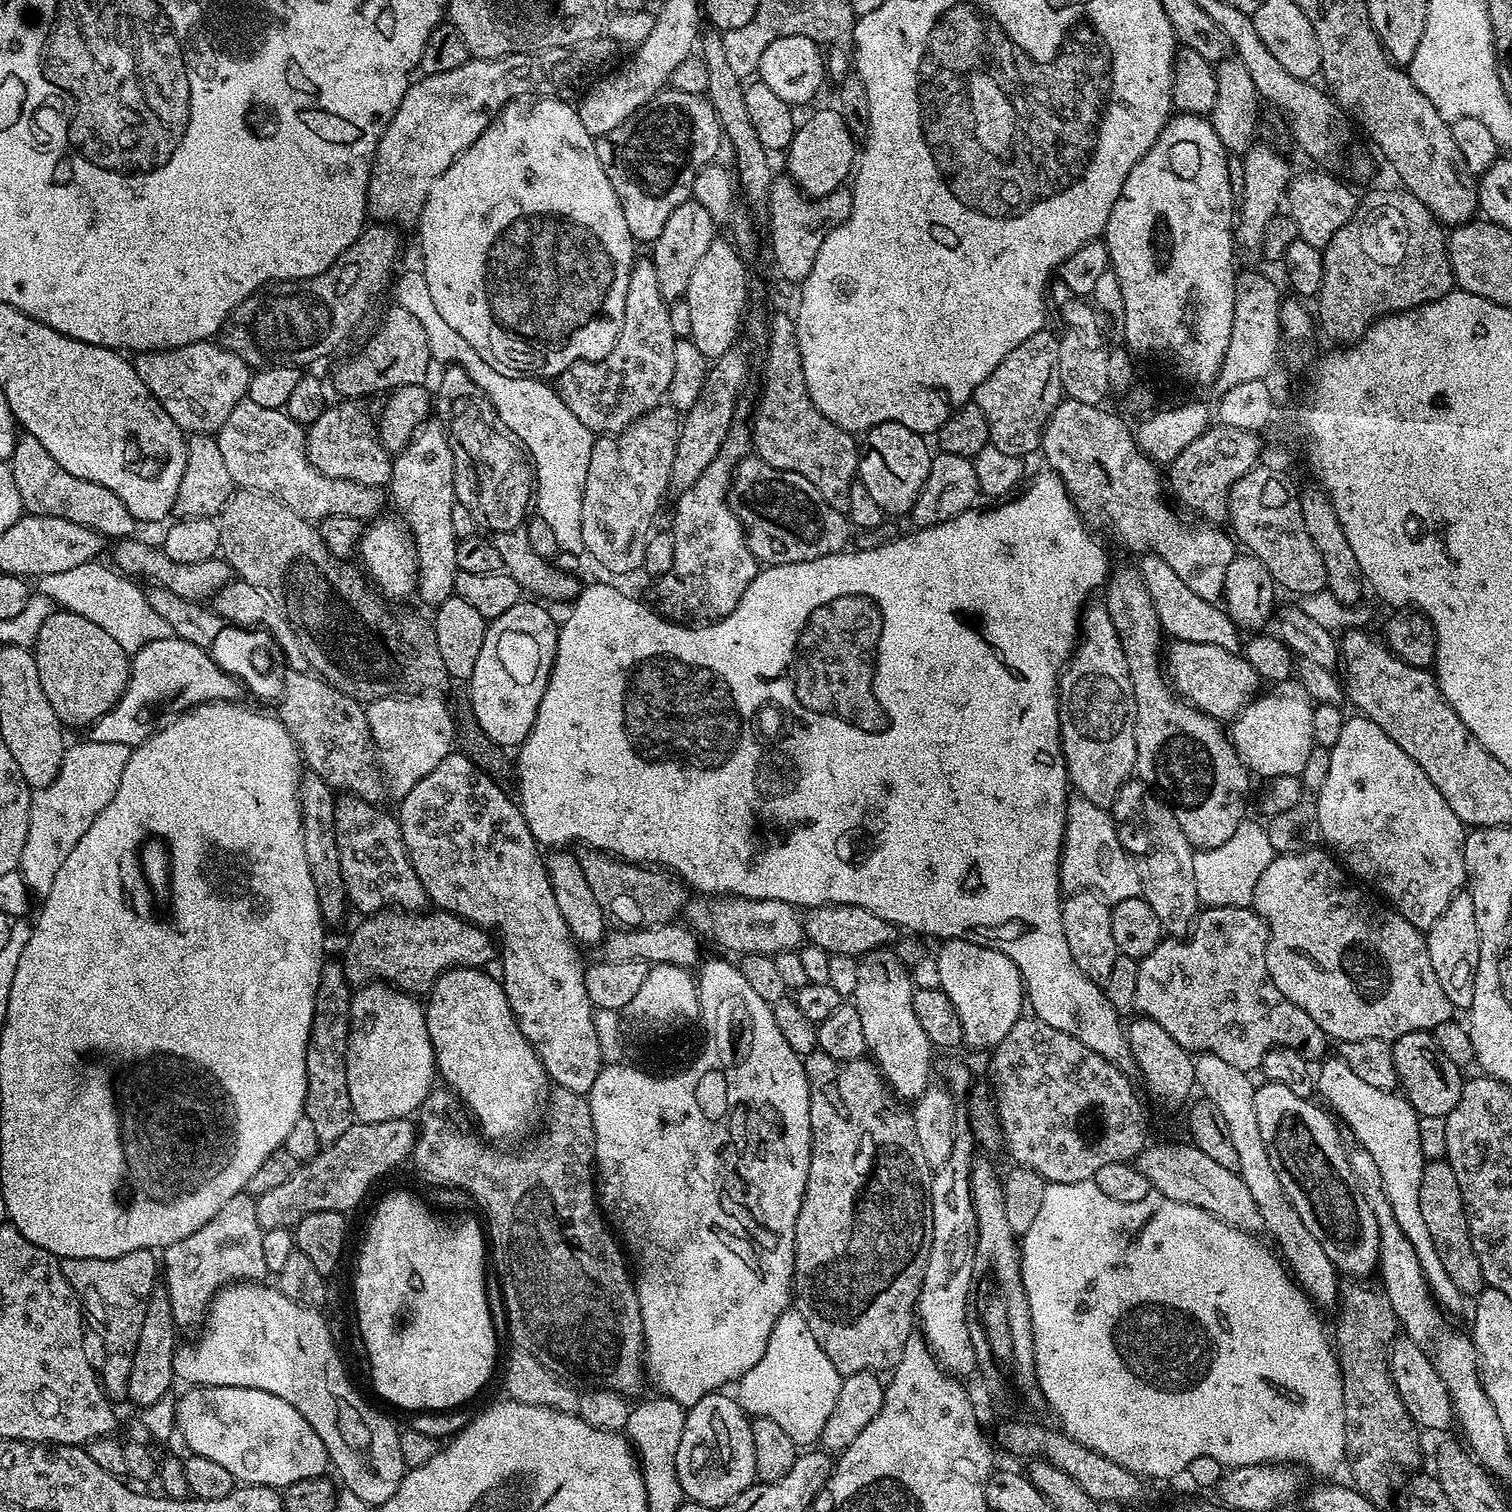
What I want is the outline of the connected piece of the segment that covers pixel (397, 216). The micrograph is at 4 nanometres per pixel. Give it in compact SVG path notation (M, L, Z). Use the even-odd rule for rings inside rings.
M597 38L575 48L519 52L497 60L470 58L458 70L413 79L376 147L368 183L369 217L389 226L415 225L434 182L487 130L505 104L521 98L575 101L613 67L616 51L615 41Z

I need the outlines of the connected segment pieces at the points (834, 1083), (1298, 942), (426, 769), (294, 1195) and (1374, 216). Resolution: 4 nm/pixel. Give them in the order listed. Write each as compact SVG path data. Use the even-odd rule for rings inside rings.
M822 1051L811 1052L803 1057L808 1089L810 1090L810 1134L812 1153L810 1154L810 1174L806 1178L806 1190L802 1206L798 1210L798 1222L794 1226L794 1278L792 1279L792 1299L794 1310L802 1314L810 1333L817 1339L818 1346L834 1364L842 1377L859 1372L883 1373L895 1368L902 1350L906 1350L906 1338L914 1334L916 1300L926 1274L928 1255L932 1245L932 1199L928 1191L932 1188L933 1169L922 1154L918 1133L914 1131L914 1118L911 1111L902 1103L899 1096L888 1087L888 1081L880 1074L871 1059L835 1060Z
M1314 847L1294 854L1273 855L1270 866L1266 866L1266 870L1262 870L1262 878L1258 880L1258 886L1254 890L1251 907L1268 926L1266 966L1270 970L1270 978L1274 982L1274 986L1278 986L1278 990L1282 990L1282 994L1286 994L1286 998L1290 998L1290 1002L1294 1002L1294 1006L1306 1010L1306 1014L1310 1014L1310 1018L1314 1018L1314 1022L1318 1022L1324 1035L1336 1042L1361 1040L1362 1038L1378 1038L1391 1042L1402 1038L1402 1034L1427 1032L1436 1028L1438 1022L1453 1019L1454 1009L1450 998L1446 998L1446 994L1442 992L1442 986L1438 986L1438 974L1434 974L1434 966L1430 966L1430 954L1425 933L1421 929L1415 928L1410 922L1406 922L1406 918L1402 918L1400 913L1391 907L1385 906L1383 903L1380 903L1381 905L1371 904L1367 896L1369 893L1363 887L1353 883L1349 873L1327 851L1324 851L1325 853L1320 851L1319 847Z
M440 694L387 696L367 705L370 734L376 743L387 791L402 798L454 748L454 712Z
M405 1118L403 1120L391 1120L390 1122L366 1122L361 1124L354 1122L346 1130L346 1134L342 1134L342 1138L338 1138L335 1142L330 1145L321 1147L320 1151L316 1153L316 1156L312 1160L305 1160L297 1167L294 1174L290 1174L290 1178L286 1178L286 1182L282 1182L282 1186L274 1186L274 1190L266 1190L266 1194L255 1197L256 1209L258 1210L258 1222L260 1227L267 1230L269 1228L287 1228L291 1229L295 1224L303 1218L306 1214L311 1212L343 1212L345 1214L351 1213L351 1208L356 1208L364 1200L364 1195L372 1188L372 1183L375 1180L380 1180L384 1175L387 1174L391 1168L396 1168L400 1163L407 1161L412 1155L412 1147L416 1145L416 1130L417 1125L413 1123L411 1119Z
M1403 187L1396 188L1376 188L1373 192L1368 192L1365 196L1359 197L1356 212L1348 221L1346 226L1337 230L1336 236L1330 238L1328 245L1322 249L1324 253L1324 269L1322 270L1322 286L1318 303L1320 303L1320 316L1318 312L1318 324L1324 327L1324 332L1330 339L1336 340L1337 345L1347 346L1356 343L1364 337L1368 325L1373 323L1374 318L1388 315L1390 312L1404 312L1408 308L1416 308L1420 304L1428 304L1432 300L1442 298L1448 292L1453 291L1454 281L1452 278L1452 267L1448 257L1448 237L1440 221L1436 219L1434 213L1424 205L1414 193L1405 190Z

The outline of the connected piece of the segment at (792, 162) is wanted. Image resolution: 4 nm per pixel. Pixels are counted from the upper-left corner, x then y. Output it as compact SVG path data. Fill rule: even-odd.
M835 107L820 108L799 121L794 138L788 144L787 175L805 196L825 196L841 187L853 175L858 160L858 140L847 129L846 122Z

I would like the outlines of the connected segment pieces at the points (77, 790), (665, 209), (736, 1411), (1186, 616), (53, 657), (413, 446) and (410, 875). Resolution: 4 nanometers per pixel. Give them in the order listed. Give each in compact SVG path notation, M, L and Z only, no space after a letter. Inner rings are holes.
M84 738L81 744L69 743L54 782L33 791L26 846L22 846L18 869L33 897L50 894L54 874L58 874L62 862L66 862L70 850L78 846L78 838L82 838L82 834L90 830L90 822L110 806L110 798L118 794L118 782L122 782L122 770L126 770L131 753L132 748L122 742L94 742Z
M665 90L659 92L646 106L642 106L622 126L614 126L604 136L596 140L598 162L602 162L602 170L606 170L606 178L610 178L610 186L614 186L614 194L618 194L618 202L622 202L622 214L626 214L626 226L630 226L633 241L651 242L662 234L662 226L666 226L670 214L682 206L692 195L694 178L698 178L698 170L702 166L713 163L720 152L722 133L716 112L711 102L698 94L682 94Z
M717 1390L711 1396L703 1396L693 1408L687 1409L684 1413L684 1429L682 1430L682 1442L678 1442L678 1458L676 1459L676 1469L678 1470L678 1482L682 1482L682 1490L685 1497L693 1504L701 1504L702 1506L710 1506L716 1509L718 1506L726 1506L734 1498L738 1498L738 1494L742 1494L742 1490L746 1490L752 1486L756 1480L756 1467L754 1466L754 1438L752 1437L752 1426L749 1417L743 1408L740 1407L740 1401L731 1395L723 1396L723 1391Z
M1151 554L1141 555L1139 560L1138 571L1154 602L1154 610L1160 619L1161 629L1167 635L1169 632L1169 637L1172 640L1213 644L1214 646L1222 646L1222 650L1230 650L1231 652L1241 651L1241 629L1236 627L1235 622L1229 618L1223 607L1217 606L1211 600L1198 598L1198 594L1194 594L1194 590L1190 590L1190 586L1186 586L1186 582L1182 582L1182 578L1178 578L1178 574L1174 574L1170 562Z
M53 610L46 622L42 622L42 630L38 630L34 655L42 691L46 693L46 698L50 698L50 706L54 706L54 714L58 714L61 725L68 730L87 729L95 724L98 718L102 718L102 714L106 714L122 698L128 685L129 653L124 652L122 646L118 646L118 642L114 642L114 638L110 638L110 634L102 630L102 626L90 622L90 618L82 614Z
M429 418L392 460L392 500L400 511L412 547L416 549L416 591L429 606L446 602L456 591L456 542L450 514L456 505L454 488L454 454L445 425Z
M341 795L336 800L334 810L334 830L338 858L342 864L342 882L346 886L349 905L360 914L375 914L385 910L403 910L419 913L429 907L430 901L412 863L408 861L408 851L400 833L400 826L395 815L387 816L383 807L366 802L357 796Z

